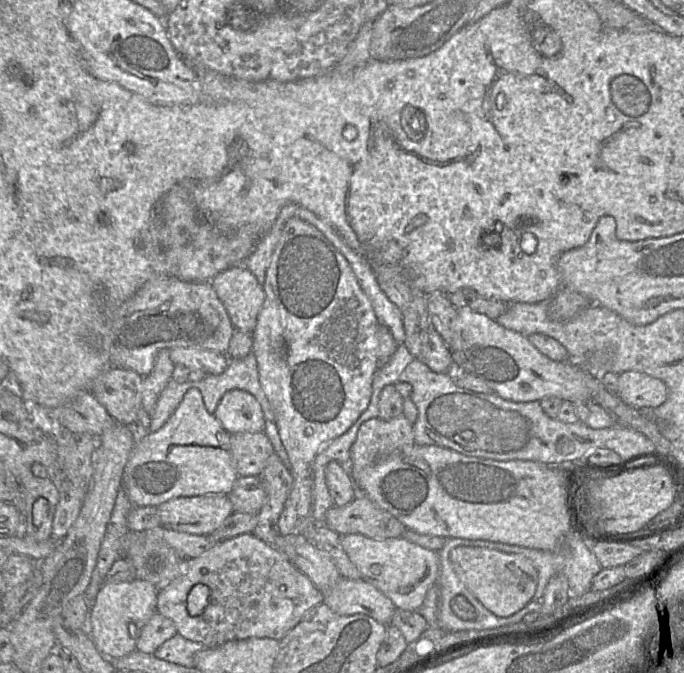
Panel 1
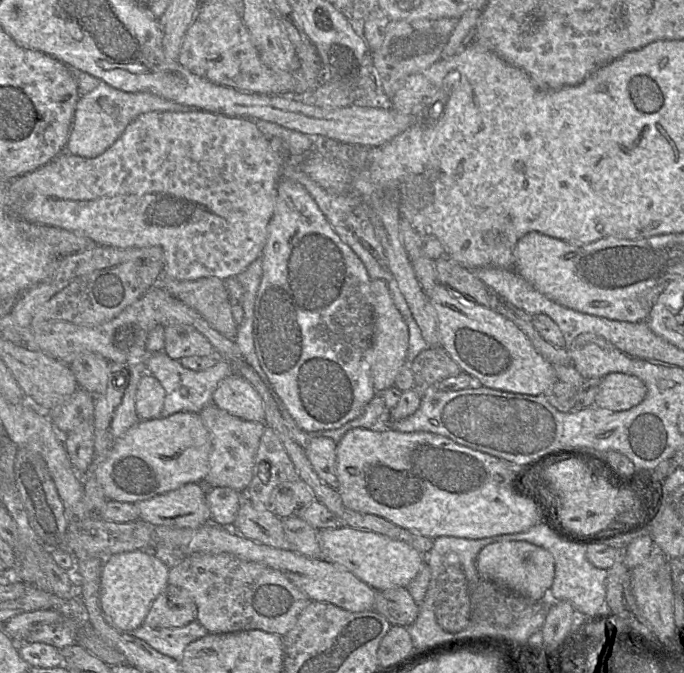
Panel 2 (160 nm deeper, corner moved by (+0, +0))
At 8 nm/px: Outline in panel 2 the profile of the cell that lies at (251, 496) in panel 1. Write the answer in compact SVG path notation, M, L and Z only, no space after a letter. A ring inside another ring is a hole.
M229 487L208 488L206 500L211 513L211 522L225 527L232 527L243 495L243 493Z

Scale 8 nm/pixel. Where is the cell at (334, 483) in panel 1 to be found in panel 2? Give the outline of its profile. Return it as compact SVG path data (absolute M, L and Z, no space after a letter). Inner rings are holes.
M315 437L310 440L304 452L319 478L337 490L336 445L331 438Z

